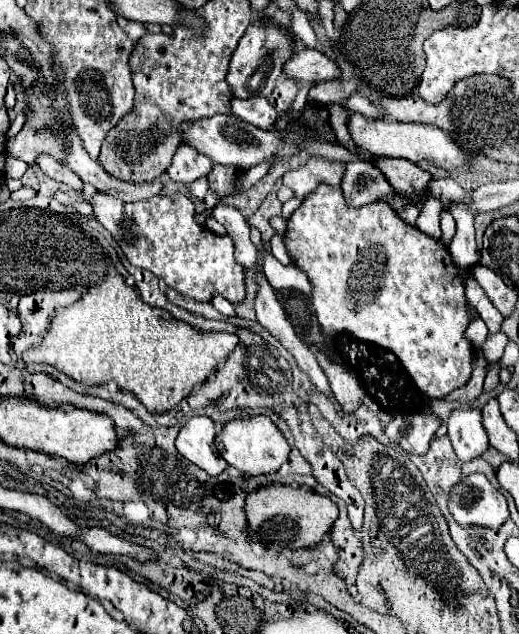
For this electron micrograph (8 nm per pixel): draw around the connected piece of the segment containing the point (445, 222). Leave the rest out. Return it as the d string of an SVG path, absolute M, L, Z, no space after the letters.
M442 217L440 219L440 229L442 229L442 241L448 245L450 243L450 239L454 237L454 231L456 231L456 227L454 227L454 223L452 223L452 217Z

